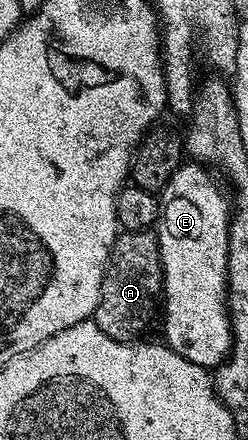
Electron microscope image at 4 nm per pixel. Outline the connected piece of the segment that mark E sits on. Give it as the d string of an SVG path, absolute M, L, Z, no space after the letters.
M181 163L159 193L160 219L155 225L156 241L160 247L160 261L164 267L162 316L164 312L163 343L182 358L198 366L215 370L228 358L232 350L232 321L226 303L228 274L228 226L230 223L230 196L216 185L216 180L205 165Z

